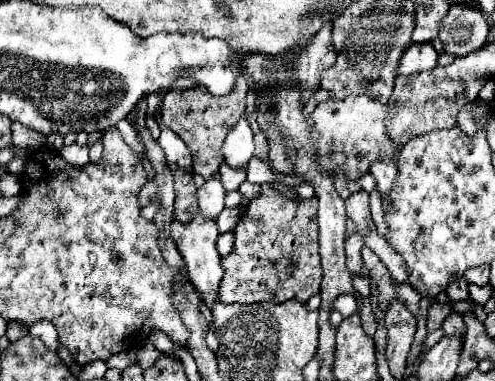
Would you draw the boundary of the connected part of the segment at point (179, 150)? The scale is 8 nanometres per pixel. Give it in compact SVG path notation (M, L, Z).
M156 115L160 127L162 127L162 133L160 133L160 139L158 139L158 145L164 149L166 153L166 163L170 167L178 167L178 169L184 169L184 171L190 171L192 173L192 155L188 151L188 147L182 143L182 139L178 135L174 135L162 121L160 121L160 115Z

